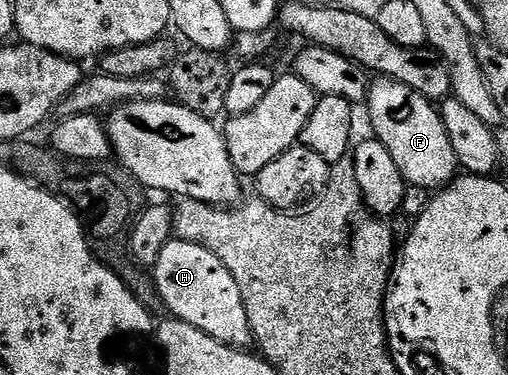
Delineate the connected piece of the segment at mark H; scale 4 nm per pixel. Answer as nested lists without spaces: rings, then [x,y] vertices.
[[[170,239],[159,251],[151,273],[157,280],[157,293],[162,303],[173,312],[170,314],[176,320],[211,335],[211,339],[230,345],[232,349],[245,351],[254,344],[239,283],[235,283],[231,271],[223,267],[223,259],[219,259],[219,255],[196,243]]]

